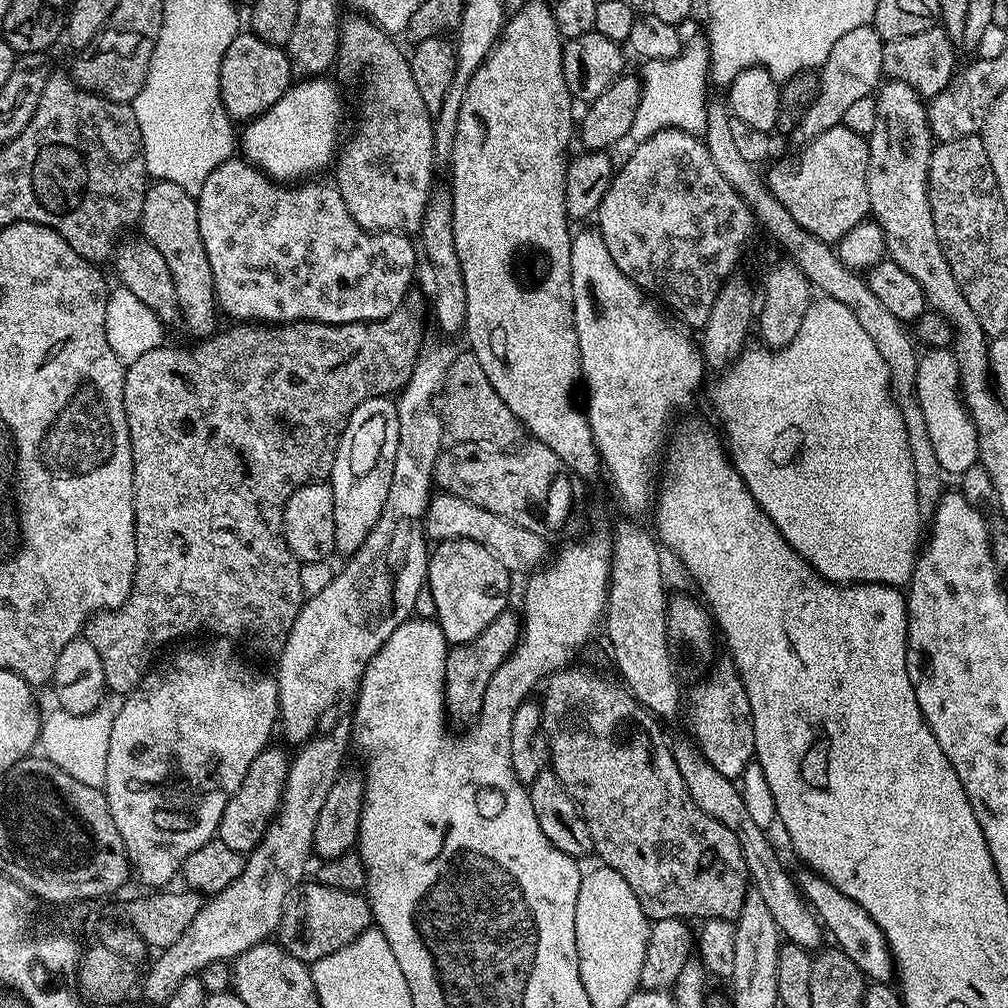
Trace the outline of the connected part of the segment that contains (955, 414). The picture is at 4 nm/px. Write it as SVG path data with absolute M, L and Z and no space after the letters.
M929 348L917 359L916 397L926 418L926 430L930 430L930 442L934 442L934 454L938 454L938 466L942 466L945 474L953 478L959 478L966 470L977 467L980 458L978 434L972 414L964 405L955 351Z

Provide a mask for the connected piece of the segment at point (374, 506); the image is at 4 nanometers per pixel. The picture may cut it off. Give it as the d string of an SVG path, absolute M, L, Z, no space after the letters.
M371 396L350 414L332 467L330 483L334 494L334 542L337 553L358 551L378 522L382 506L386 506L386 494L390 494L394 454L398 454L396 400L388 396Z

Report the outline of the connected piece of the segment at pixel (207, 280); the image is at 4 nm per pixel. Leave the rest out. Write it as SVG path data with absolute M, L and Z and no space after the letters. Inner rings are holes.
M157 180L149 183L144 201L142 202L142 214L139 227L144 228L143 239L148 240L162 254L166 267L170 270L170 278L174 278L174 294L178 298L180 307L180 320L196 338L208 338L217 331L216 316L216 291L214 290L214 278L210 274L210 258L206 258L206 246L202 246L202 234L198 230L198 206L195 196L191 196L182 186L174 186L174 182Z

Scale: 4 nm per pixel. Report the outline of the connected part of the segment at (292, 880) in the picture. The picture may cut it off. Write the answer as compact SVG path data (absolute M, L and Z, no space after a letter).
M347 715L340 716L333 722L332 728L325 727L301 745L291 757L286 774L286 782L280 799L280 809L270 822L266 834L258 842L258 846L247 853L242 874L216 896L209 897L200 907L190 925L182 932L176 943L163 949L156 959L148 976L143 977L140 991L146 1001L162 1006L173 996L174 991L186 977L197 975L206 965L218 961L231 961L254 945L263 943L279 929L284 913L285 900L304 879L304 871L308 868L308 859L313 859L312 843L314 842L314 826L318 822L318 810L326 803L326 794L330 794L330 786L340 776L345 767L344 755L350 752L352 725Z

